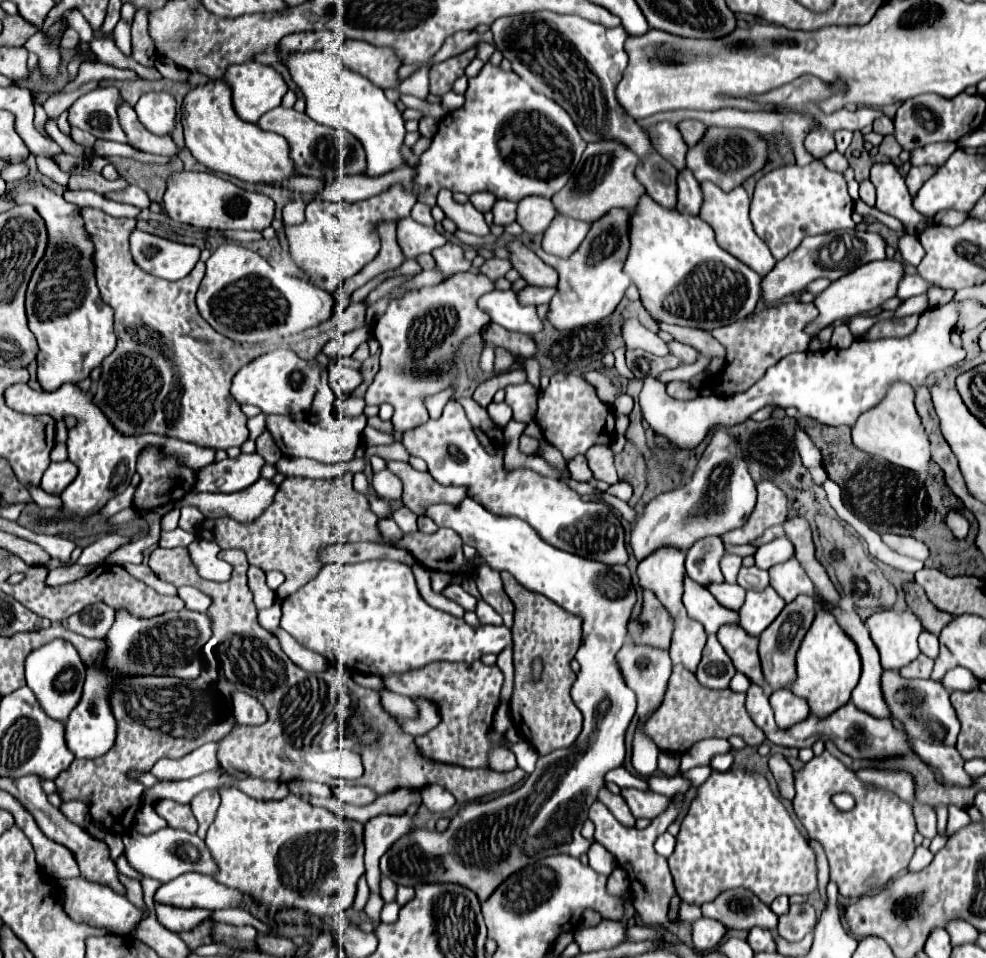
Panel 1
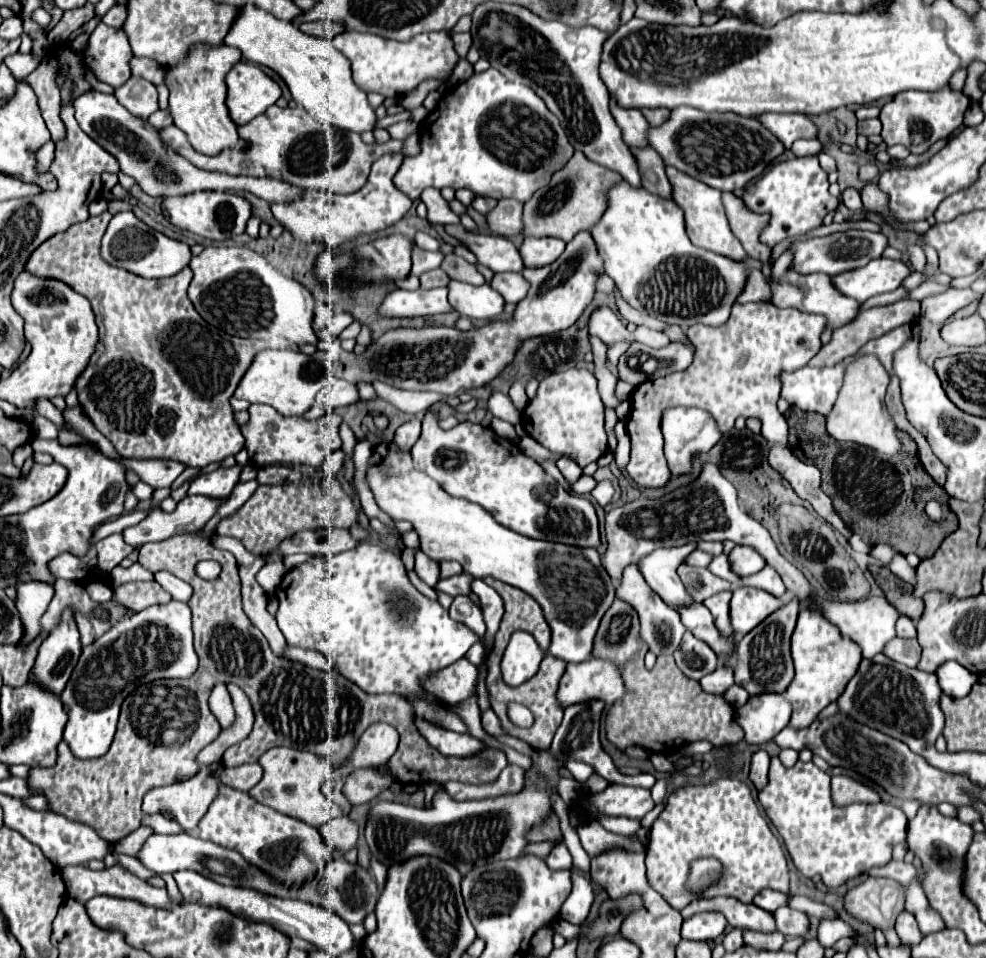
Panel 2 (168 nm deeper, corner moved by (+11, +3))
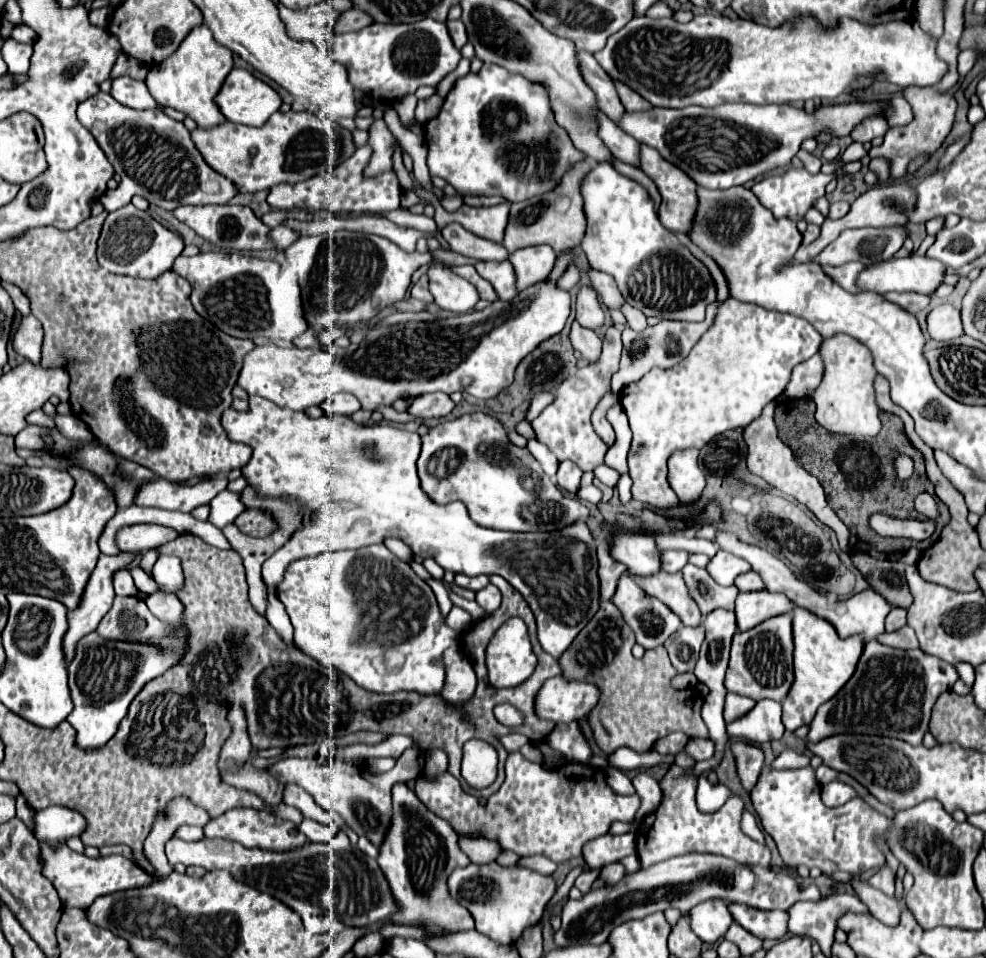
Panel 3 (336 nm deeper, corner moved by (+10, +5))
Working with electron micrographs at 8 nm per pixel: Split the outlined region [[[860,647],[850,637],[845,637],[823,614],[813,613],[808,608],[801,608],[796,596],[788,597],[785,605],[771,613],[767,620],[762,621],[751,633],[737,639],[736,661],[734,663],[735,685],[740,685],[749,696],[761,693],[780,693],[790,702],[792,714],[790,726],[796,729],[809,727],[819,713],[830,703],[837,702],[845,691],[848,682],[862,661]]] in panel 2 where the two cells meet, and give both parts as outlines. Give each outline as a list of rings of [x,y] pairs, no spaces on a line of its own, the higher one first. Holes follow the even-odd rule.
[[[796,596],[788,597],[785,605],[771,613],[751,633],[737,639],[736,661],[734,663],[735,685],[740,685],[749,696],[761,693],[784,694],[795,675],[791,657],[791,638],[797,625],[801,610],[800,600]]]
[[[801,608],[797,618],[797,625],[791,638],[791,657],[795,675],[783,695],[790,702],[792,708],[789,725],[796,729],[803,729],[809,727],[816,718],[819,718],[819,713],[828,707],[830,703],[837,702],[850,679],[856,675],[863,656],[857,643],[852,641],[850,637],[845,637],[840,628],[832,624],[827,617],[824,617],[823,614],[813,613],[808,608]]]

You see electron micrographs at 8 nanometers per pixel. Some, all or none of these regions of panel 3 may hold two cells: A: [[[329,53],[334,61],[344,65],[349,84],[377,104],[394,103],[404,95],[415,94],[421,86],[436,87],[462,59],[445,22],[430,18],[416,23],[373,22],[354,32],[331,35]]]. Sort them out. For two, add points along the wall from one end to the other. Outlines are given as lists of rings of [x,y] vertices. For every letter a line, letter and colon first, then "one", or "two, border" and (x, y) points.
A: one

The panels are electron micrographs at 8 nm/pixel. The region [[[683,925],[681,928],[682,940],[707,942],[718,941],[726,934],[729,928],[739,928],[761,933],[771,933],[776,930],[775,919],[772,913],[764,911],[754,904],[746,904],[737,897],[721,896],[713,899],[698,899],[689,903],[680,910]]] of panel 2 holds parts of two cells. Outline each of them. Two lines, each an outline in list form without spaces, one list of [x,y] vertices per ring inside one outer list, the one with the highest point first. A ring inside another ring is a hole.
[[[721,896],[713,899],[698,899],[680,910],[683,920],[689,919],[695,913],[718,912],[726,918],[729,928],[739,928],[761,933],[771,933],[776,930],[772,913],[764,911],[754,904],[746,904],[737,897]]]
[[[718,912],[695,913],[689,919],[683,920],[681,928],[682,940],[707,942],[718,941],[726,934],[729,927],[726,918]]]

